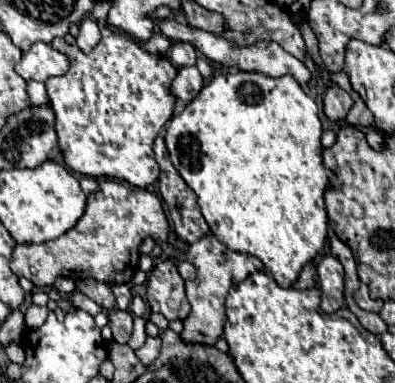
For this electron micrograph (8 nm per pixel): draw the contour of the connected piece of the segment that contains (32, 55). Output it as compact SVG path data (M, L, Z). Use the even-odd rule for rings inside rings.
M34 43L20 59L20 63L16 65L16 73L22 79L34 79L34 81L46 81L52 75L64 75L64 71L68 71L68 57L54 51L48 43Z

